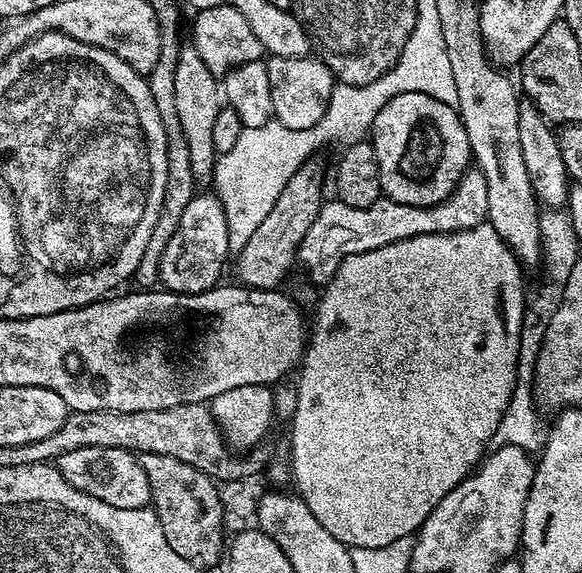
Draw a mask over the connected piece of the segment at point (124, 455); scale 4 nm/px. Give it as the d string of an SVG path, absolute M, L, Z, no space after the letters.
M77 448L77 452L65 452L58 458L57 469L60 476L72 488L85 492L105 504L113 504L113 508L146 510L151 506L149 478L145 476L142 461L132 451L126 450L125 448Z

